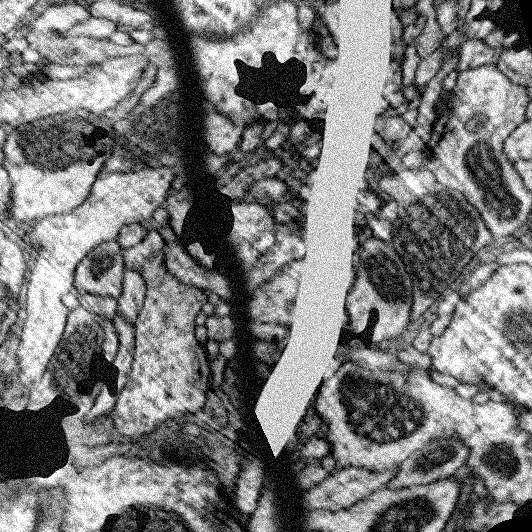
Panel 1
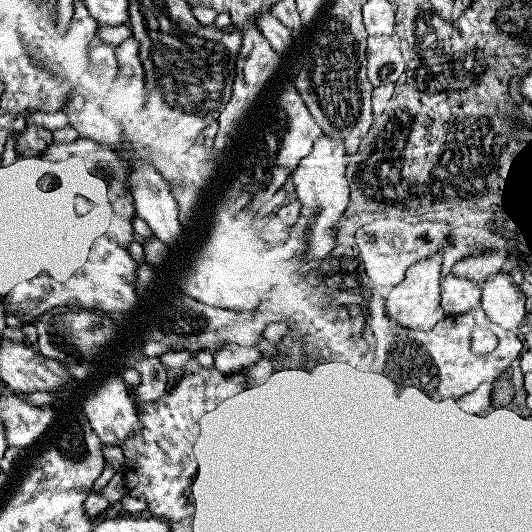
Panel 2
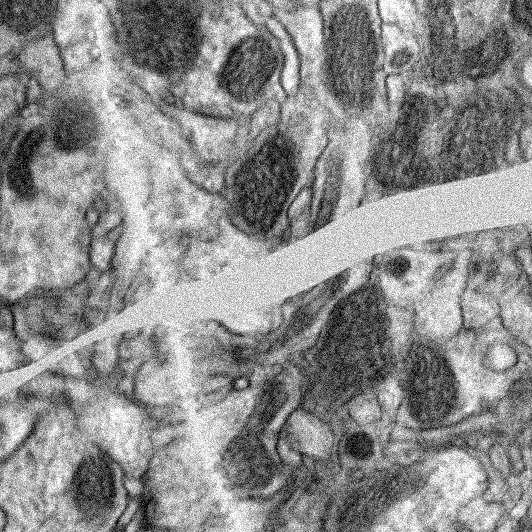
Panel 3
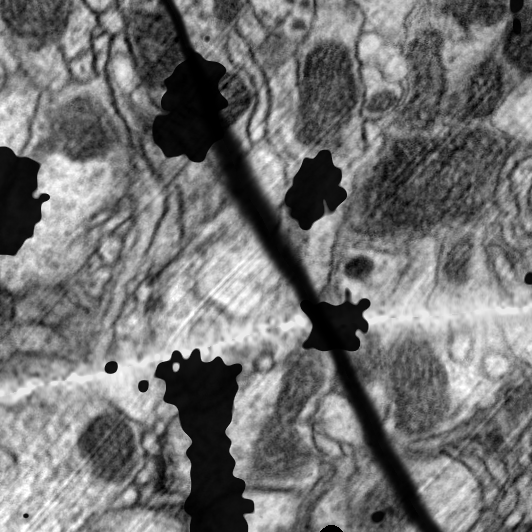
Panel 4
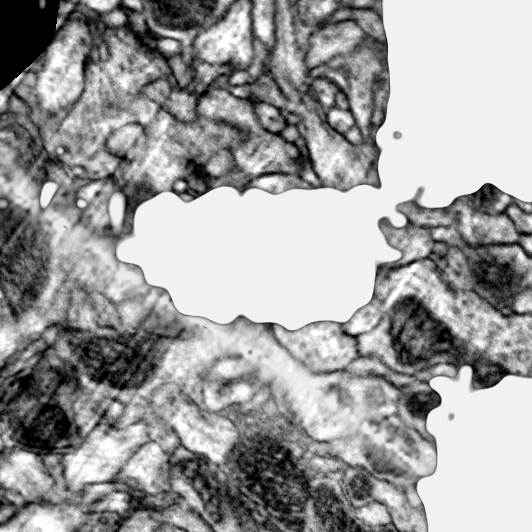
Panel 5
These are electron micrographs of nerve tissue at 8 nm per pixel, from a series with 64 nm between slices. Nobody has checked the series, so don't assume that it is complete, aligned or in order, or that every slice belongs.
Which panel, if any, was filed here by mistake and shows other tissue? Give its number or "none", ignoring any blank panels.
1

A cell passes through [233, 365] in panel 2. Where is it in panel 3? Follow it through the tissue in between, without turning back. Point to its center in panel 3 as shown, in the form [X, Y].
[262, 372]

